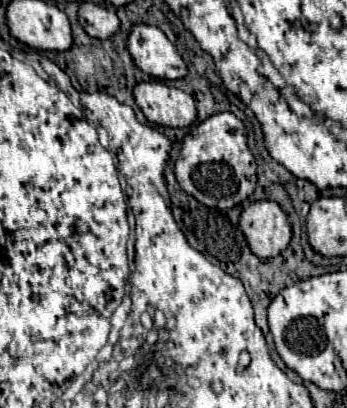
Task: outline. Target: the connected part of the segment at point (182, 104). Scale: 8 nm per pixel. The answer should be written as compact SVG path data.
M161 81L139 83L133 95L151 123L185 129L197 121L195 99L177 87L169 87Z

